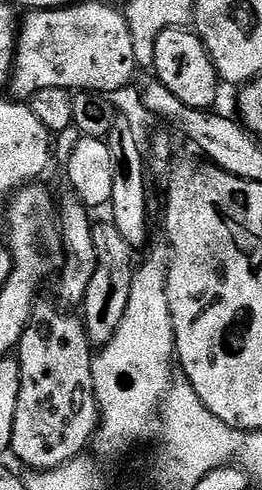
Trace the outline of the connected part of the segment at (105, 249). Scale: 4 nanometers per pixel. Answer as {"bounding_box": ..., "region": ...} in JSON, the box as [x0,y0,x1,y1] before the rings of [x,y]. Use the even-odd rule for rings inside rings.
{"bounding_box":[81,222,137,346],"region":[[[110,222],[94,225],[93,250],[97,254],[97,268],[93,270],[93,278],[89,281],[89,290],[85,290],[81,319],[87,331],[87,341],[93,346],[102,346],[115,333],[117,326],[121,326],[121,318],[125,316],[125,306],[129,304],[129,290],[137,267],[137,252],[129,246],[129,242],[125,242],[125,238],[121,238],[121,230],[117,230],[117,226]]]}

